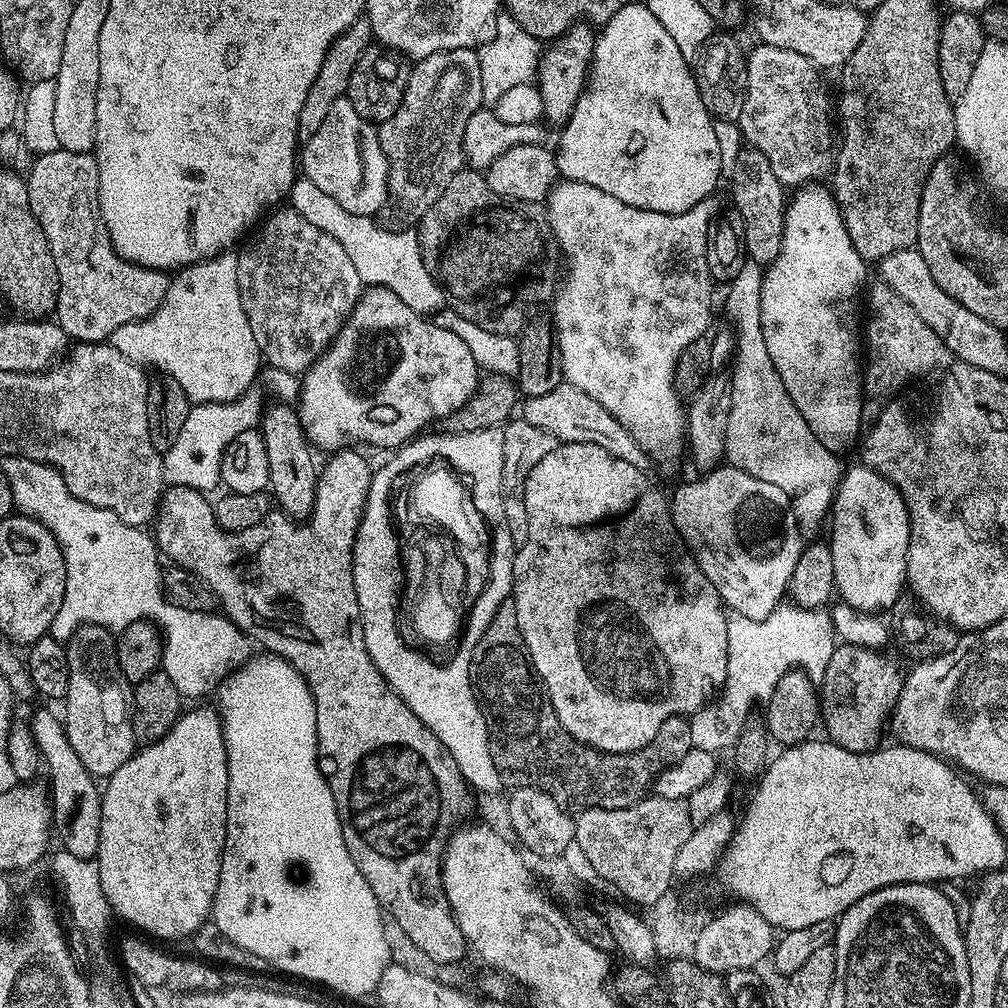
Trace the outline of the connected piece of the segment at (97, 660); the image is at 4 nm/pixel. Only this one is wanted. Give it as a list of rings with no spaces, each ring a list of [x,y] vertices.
[[[85,626],[67,641],[68,650],[68,689],[62,701],[62,719],[64,729],[74,746],[74,754],[82,758],[82,766],[91,776],[107,778],[118,770],[138,750],[138,741],[130,719],[130,701],[134,691],[133,685],[122,674],[113,645],[108,644],[109,633],[99,626]]]

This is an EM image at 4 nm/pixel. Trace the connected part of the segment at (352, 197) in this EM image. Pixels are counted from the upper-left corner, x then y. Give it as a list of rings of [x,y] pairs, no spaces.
[[[347,98],[334,102],[330,114],[326,114],[326,122],[314,130],[309,140],[303,141],[298,164],[303,179],[314,182],[314,186],[330,194],[350,214],[375,217],[389,203],[388,163],[386,154],[382,154],[379,131],[372,121],[354,110]]]

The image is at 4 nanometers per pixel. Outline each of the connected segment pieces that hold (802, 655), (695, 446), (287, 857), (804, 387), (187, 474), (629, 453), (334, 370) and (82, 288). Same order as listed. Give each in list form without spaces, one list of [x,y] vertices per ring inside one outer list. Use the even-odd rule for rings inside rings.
[[[782,602],[764,620],[746,618],[745,615],[731,613],[727,622],[727,662],[726,678],[722,694],[717,695],[712,703],[700,709],[690,720],[690,742],[698,750],[723,753],[723,748],[731,749],[733,744],[750,723],[748,715],[752,712],[756,700],[766,702],[774,694],[774,686],[783,676],[793,670],[799,670],[813,682],[823,681],[830,654],[834,654],[838,641],[832,625],[832,617],[827,611],[815,608],[803,608],[791,602]]]
[[[731,331],[720,332],[711,337],[712,342],[712,371],[702,387],[687,401],[686,415],[688,430],[686,446],[692,450],[692,464],[697,473],[711,472],[721,467],[725,459],[726,425],[730,422],[730,406],[732,405],[732,374],[729,365],[736,355],[736,338]]]
[[[268,654],[253,655],[248,663],[237,667],[220,687],[215,689],[215,707],[220,713],[224,745],[226,746],[226,762],[228,763],[228,809],[226,810],[226,838],[220,859],[218,874],[218,890],[212,903],[211,923],[231,938],[235,944],[250,950],[250,954],[258,954],[258,958],[266,958],[273,969],[289,972],[292,976],[301,976],[304,980],[317,980],[328,988],[350,998],[358,998],[375,993],[380,984],[382,974],[388,969],[388,936],[384,933],[384,920],[378,898],[374,898],[374,890],[370,890],[370,882],[362,878],[358,866],[354,866],[354,858],[350,858],[350,850],[346,850],[346,838],[342,838],[340,815],[334,802],[334,794],[328,785],[328,779],[320,772],[320,762],[316,755],[316,711],[314,698],[304,681],[304,675],[292,668],[290,662],[273,658]]]
[[[816,182],[801,187],[793,195],[797,196],[787,201],[782,250],[778,250],[778,258],[767,265],[762,282],[762,339],[766,341],[766,352],[770,354],[770,362],[774,362],[774,370],[778,370],[782,386],[786,386],[786,394],[794,406],[798,406],[802,418],[806,418],[806,426],[810,426],[826,450],[844,454],[851,444],[853,447],[859,441],[862,431],[862,297],[866,292],[866,262],[858,250],[854,250],[854,242],[850,242],[836,197],[827,187],[820,187],[824,186]]]
[[[256,390],[244,392],[239,398],[228,400],[226,403],[204,403],[195,404],[189,407],[185,423],[180,433],[174,438],[170,450],[163,453],[163,474],[167,485],[171,487],[194,488],[203,492],[211,492],[220,484],[221,462],[227,446],[240,433],[255,429],[260,422],[264,409],[264,401]]]
[[[561,382],[548,394],[530,397],[523,401],[524,412],[522,418],[530,422],[530,426],[538,426],[541,430],[554,434],[558,442],[569,444],[570,442],[594,442],[594,446],[602,446],[602,450],[610,450],[614,458],[622,458],[631,464],[643,465],[646,453],[640,448],[638,442],[630,434],[610,410],[602,410],[590,394],[582,394],[578,386],[567,382]]]
[[[372,286],[361,291],[360,300],[345,318],[343,329],[300,380],[298,411],[309,444],[327,450],[364,446],[360,444],[395,450],[421,435],[431,420],[439,422],[464,407],[476,393],[478,376],[474,357],[458,334],[447,332],[443,323],[434,321],[410,310],[388,288]]]
[[[58,148],[32,161],[32,169],[26,172],[30,210],[34,210],[34,218],[38,218],[54,254],[60,283],[54,320],[69,341],[98,344],[112,337],[118,326],[154,314],[162,298],[166,298],[169,273],[132,264],[114,250],[100,217],[95,155]]]

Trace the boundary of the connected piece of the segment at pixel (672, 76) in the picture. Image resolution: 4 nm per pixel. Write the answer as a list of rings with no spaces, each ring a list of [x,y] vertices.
[[[629,2],[618,10],[599,29],[596,45],[592,51],[592,64],[588,68],[588,81],[584,84],[582,94],[570,114],[570,118],[560,129],[560,145],[555,145],[556,171],[561,177],[574,182],[586,182],[586,186],[598,186],[605,194],[618,198],[618,202],[626,202],[626,206],[638,206],[642,210],[654,210],[662,214],[682,214],[690,210],[707,196],[713,195],[717,190],[716,183],[722,180],[720,173],[719,148],[712,115],[702,106],[702,98],[698,94],[698,86],[694,75],[693,65],[689,57],[684,56],[666,28],[662,26],[655,14],[648,8],[647,3]]]

